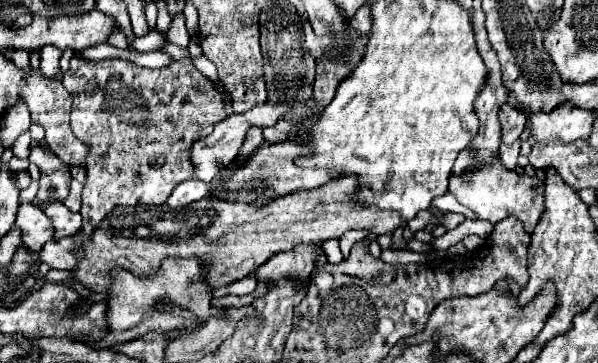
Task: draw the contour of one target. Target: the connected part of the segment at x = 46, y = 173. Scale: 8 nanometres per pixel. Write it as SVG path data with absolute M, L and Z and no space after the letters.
M41 147L31 149L30 163L34 163L41 171L38 180L38 201L64 201L68 195L68 167L52 152Z

